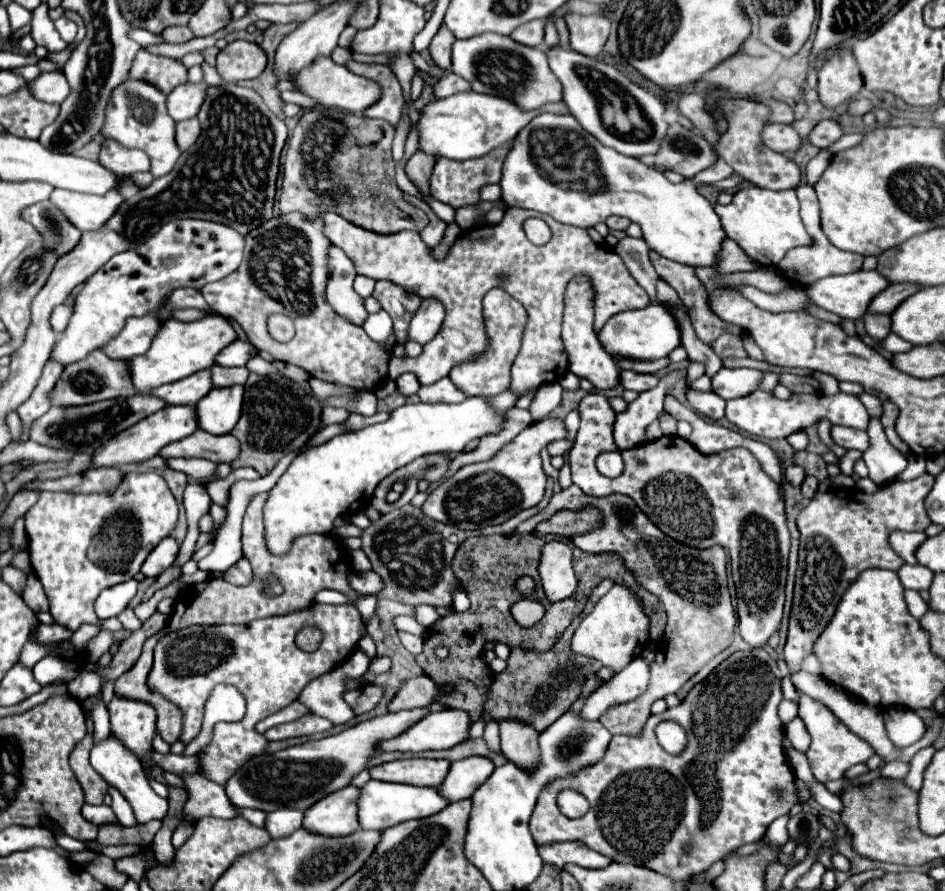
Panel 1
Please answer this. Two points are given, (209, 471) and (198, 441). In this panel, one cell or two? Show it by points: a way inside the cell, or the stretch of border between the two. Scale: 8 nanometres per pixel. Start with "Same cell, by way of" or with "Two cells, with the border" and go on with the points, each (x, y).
Two cells, with the border (167, 460), (176, 457), (183, 457), (205, 459), (210, 460), (211, 462), (215, 462)

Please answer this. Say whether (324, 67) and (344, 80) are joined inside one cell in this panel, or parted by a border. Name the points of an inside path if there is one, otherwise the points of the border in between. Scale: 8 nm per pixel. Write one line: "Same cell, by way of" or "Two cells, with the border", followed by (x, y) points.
Same cell, by way of (334, 75)

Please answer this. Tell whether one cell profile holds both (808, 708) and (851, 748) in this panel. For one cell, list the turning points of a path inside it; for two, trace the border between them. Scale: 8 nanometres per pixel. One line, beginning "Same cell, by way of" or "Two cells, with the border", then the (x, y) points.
Same cell, by way of (817, 721)

